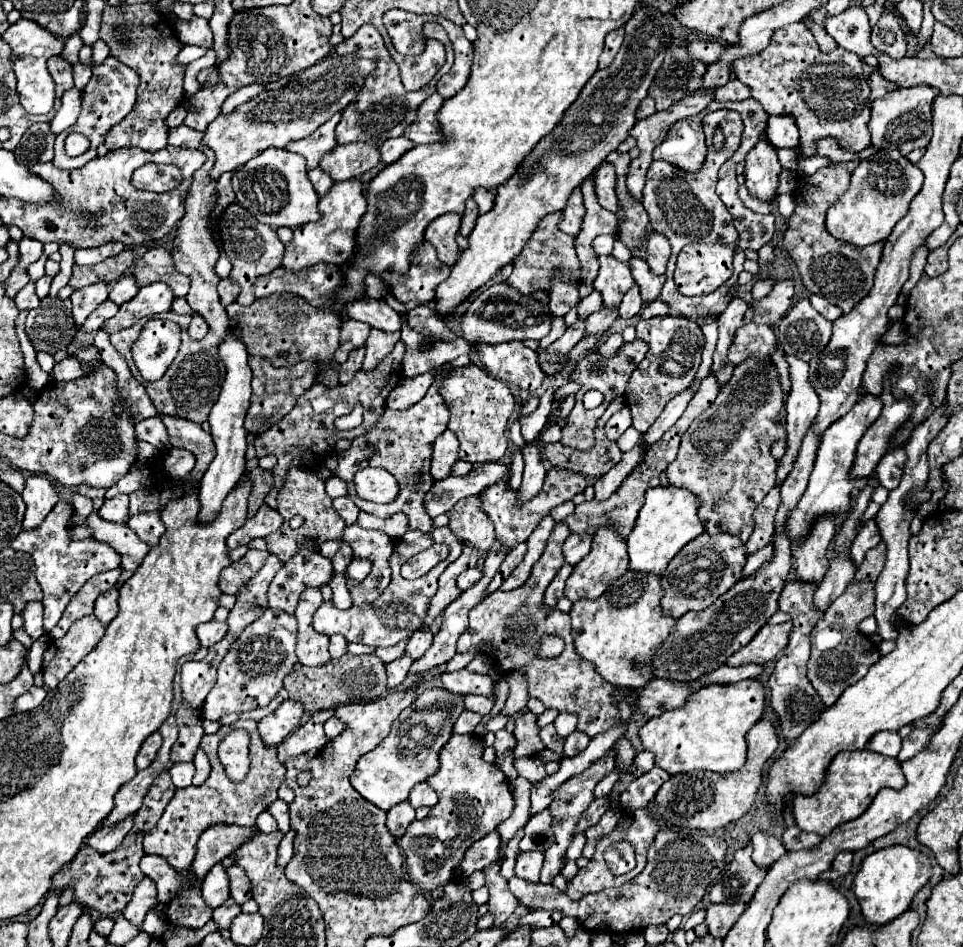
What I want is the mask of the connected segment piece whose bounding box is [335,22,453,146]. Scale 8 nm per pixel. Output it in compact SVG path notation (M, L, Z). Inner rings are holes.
M427 22L425 24L425 36L427 38L435 38L439 40L445 48L447 48L447 62L443 66L443 70L437 72L437 76L427 84L423 86L421 90L417 92L407 92L401 84L401 76L399 76L399 68L397 64L391 60L385 44L383 44L383 38L381 34L377 32L375 26L371 24L365 24L361 26L351 38L345 38L341 44L335 46L335 52L337 54L359 54L363 58L371 58L375 64L377 64L377 70L375 74L371 74L367 80L365 80L365 86L361 90L361 94L357 96L355 102L351 102L351 106L343 112L343 118L337 126L337 142L339 144L351 144L351 142L367 142L367 144L377 144L381 146L385 140L389 138L395 138L395 136L401 136L405 132L405 128L415 122L415 116L417 116L417 110L419 110L419 104L431 96L435 92L435 84L437 80L451 70L453 66L453 48L451 48L451 42L447 38L447 32L437 24L437 22Z

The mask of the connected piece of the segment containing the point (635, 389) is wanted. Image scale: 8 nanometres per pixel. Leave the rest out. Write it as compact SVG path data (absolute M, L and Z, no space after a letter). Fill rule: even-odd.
M657 316L651 320L639 320L637 338L649 344L649 352L631 374L625 390L625 400L633 414L633 428L643 434L659 418L665 404L687 390L687 386L693 382L701 364L705 338L693 320L681 316Z

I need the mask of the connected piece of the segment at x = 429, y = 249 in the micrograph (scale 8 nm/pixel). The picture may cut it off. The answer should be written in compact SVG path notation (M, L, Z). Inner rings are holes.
M425 240L411 256L411 270L407 274L383 274L383 280L391 288L391 294L411 310L435 298L435 288L447 278L449 270L447 264L439 262L435 248Z

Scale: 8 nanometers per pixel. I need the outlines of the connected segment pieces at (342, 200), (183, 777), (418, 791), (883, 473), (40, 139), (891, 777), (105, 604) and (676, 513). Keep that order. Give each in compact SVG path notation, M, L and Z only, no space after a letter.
M359 178L335 182L331 186L331 192L327 192L319 200L319 210L321 210L323 218L295 228L293 240L287 244L285 256L283 256L285 270L297 272L297 270L309 268L317 262L327 262L327 264L351 262L351 254L355 254L355 234L357 234L363 214L367 212L367 200L363 196L363 182Z
M179 762L169 770L169 774L171 774L173 784L177 788L187 788L187 786L191 786L191 780L193 780L193 774L195 774L195 766L193 766L193 762Z
M425 782L425 784L415 786L415 790L413 790L411 796L409 796L409 802L411 802L413 808L421 808L421 806L433 808L433 806L439 802L439 798L437 798L437 792Z
M901 448L891 450L889 454L885 454L885 456L879 460L875 472L877 472L877 476L879 476L881 486L885 486L887 490L893 490L893 488L899 486L899 480L901 480L901 476L903 476L905 460L907 460L907 454L905 454L905 450L901 450Z
M33 124L23 134L19 146L13 150L15 158L25 166L35 162L51 162L53 160L53 142L55 136L49 130L49 124Z
M871 750L839 752L827 770L827 780L821 786L821 790L815 796L793 798L793 816L801 830L827 836L835 826L859 818L869 808L879 790L883 788L899 790L903 784L905 776L897 758L881 756Z
M111 588L107 594L101 594L95 602L95 616L97 620L107 626L119 612L119 604L117 604L117 598L119 598L119 592L117 588Z
M657 486L645 492L645 504L639 512L637 524L627 538L629 548L629 568L641 572L663 574L669 560L693 538L697 538L705 526L697 516L699 498L683 488L675 486Z

